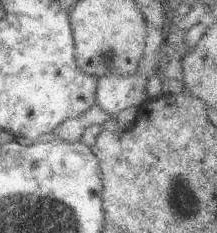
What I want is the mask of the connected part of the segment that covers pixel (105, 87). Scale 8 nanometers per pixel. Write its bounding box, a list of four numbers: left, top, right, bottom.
[94,73,149,118]

